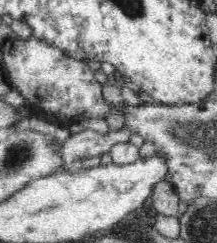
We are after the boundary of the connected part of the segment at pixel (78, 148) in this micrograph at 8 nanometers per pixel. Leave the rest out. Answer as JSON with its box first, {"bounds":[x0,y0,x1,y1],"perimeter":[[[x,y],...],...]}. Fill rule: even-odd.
{"bounds":[60,124,131,166],"perimeter":[[[125,124],[120,130],[110,130],[100,133],[91,129],[85,129],[79,133],[71,134],[69,138],[60,145],[60,154],[66,166],[76,160],[86,160],[92,156],[108,154],[110,148],[116,143],[130,141],[131,130]]]}

